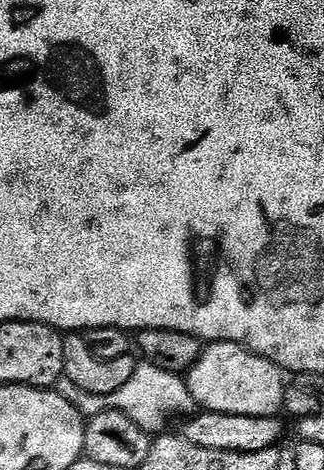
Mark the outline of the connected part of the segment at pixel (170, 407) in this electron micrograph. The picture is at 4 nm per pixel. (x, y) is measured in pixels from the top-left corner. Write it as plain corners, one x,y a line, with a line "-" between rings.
140,363
132,379
128,379
128,383
124,383
124,387
120,387
120,391
112,395
88,395
88,391
80,391
76,383
67,380
61,382
60,392
77,407
79,413
87,418
103,413
105,409
119,409
121,413
132,418
143,431
151,435
161,434
169,417
174,417
177,413
189,414
195,408
190,388
179,374
169,373
149,363

